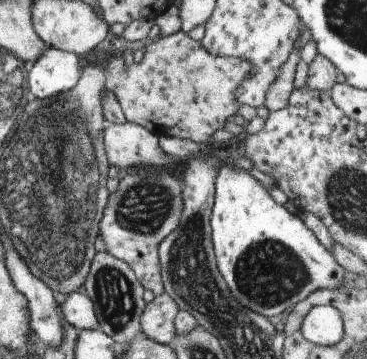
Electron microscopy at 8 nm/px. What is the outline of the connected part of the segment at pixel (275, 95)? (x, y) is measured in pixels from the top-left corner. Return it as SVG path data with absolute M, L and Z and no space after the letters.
M301 22L300 31L298 31L298 37L296 37L296 43L292 47L289 56L282 64L282 67L278 69L278 75L276 75L276 81L268 87L266 91L266 97L264 98L264 107L269 112L278 111L282 107L288 105L288 98L292 90L294 89L292 83L294 83L294 69L296 64L300 61L300 50L302 46L298 44L299 39L302 36L303 31L307 28Z

